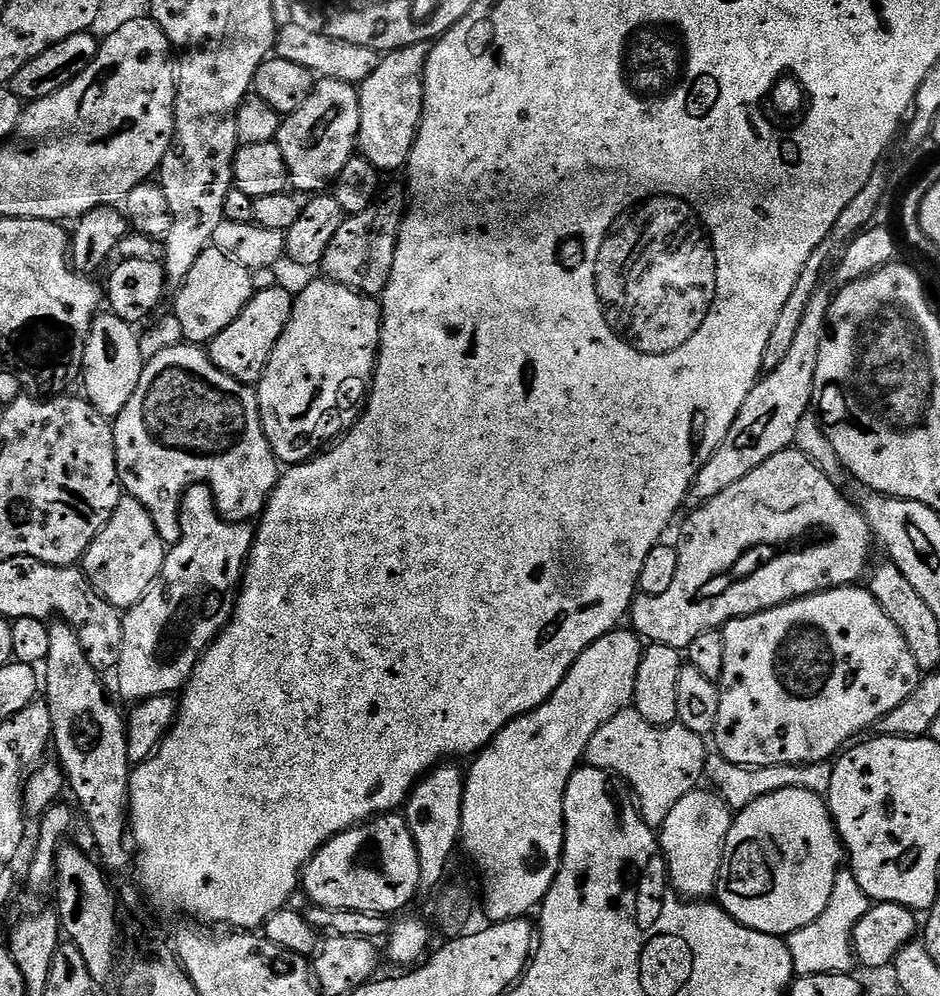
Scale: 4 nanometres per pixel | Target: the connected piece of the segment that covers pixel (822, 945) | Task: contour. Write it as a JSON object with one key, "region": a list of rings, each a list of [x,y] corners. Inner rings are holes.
{"region":[[[841,870],[834,882],[834,894],[830,894],[830,902],[823,914],[800,933],[787,937],[786,943],[792,955],[796,976],[851,973],[852,964],[857,963],[857,958],[852,953],[854,926],[858,926],[858,922],[867,914],[869,907],[870,901],[866,890],[858,886],[851,870]]]}

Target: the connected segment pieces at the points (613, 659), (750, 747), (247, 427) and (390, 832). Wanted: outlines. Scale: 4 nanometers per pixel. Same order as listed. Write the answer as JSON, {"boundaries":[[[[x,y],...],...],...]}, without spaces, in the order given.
{"boundaries":[[[[610,631],[602,638],[598,638],[598,642],[589,646],[578,658],[578,662],[574,662],[574,666],[570,666],[566,678],[562,678],[558,690],[554,690],[554,694],[550,694],[548,701],[542,706],[538,706],[534,711],[527,712],[524,716],[520,716],[514,722],[507,724],[489,742],[487,748],[471,761],[471,764],[473,763],[472,769],[467,769],[464,782],[464,801],[462,802],[462,822],[460,823],[460,844],[462,845],[462,852],[464,848],[465,854],[480,867],[480,876],[484,879],[484,912],[489,916],[487,918],[489,921],[518,920],[527,917],[531,908],[532,911],[539,909],[558,874],[564,853],[564,795],[566,794],[566,786],[570,782],[570,778],[576,773],[577,768],[581,767],[590,738],[594,738],[594,734],[598,734],[598,730],[602,726],[606,726],[606,722],[610,722],[610,718],[614,718],[619,712],[624,711],[636,698],[638,666],[644,657],[645,645],[635,631],[620,631]]],[[[860,587],[832,588],[828,592],[819,592],[813,596],[804,596],[800,600],[791,600],[789,604],[783,604],[746,618],[731,620],[729,624],[724,625],[722,631],[726,650],[722,661],[722,674],[718,681],[720,701],[718,702],[718,722],[714,733],[715,751],[719,755],[747,768],[765,768],[779,764],[789,766],[823,764],[831,761],[849,742],[855,741],[857,737],[864,734],[859,734],[859,732],[866,731],[871,724],[873,727],[883,716],[890,714],[890,710],[898,710],[898,706],[902,706],[902,702],[906,702],[906,698],[914,694],[916,685],[922,679],[922,673],[914,662],[914,654],[910,654],[910,646],[906,646],[906,638],[902,638],[898,626],[894,626],[894,622],[886,618],[882,606],[878,606],[871,591],[867,587]]],[[[187,342],[162,350],[145,363],[138,390],[134,390],[134,398],[126,402],[122,414],[114,418],[112,433],[121,489],[142,502],[165,546],[180,540],[180,500],[193,484],[207,484],[220,519],[247,524],[263,513],[282,475],[281,465],[264,433],[256,388],[218,370],[203,347]]],[[[385,814],[375,817],[355,828],[346,830],[334,838],[327,840],[324,845],[312,856],[312,861],[304,867],[302,877],[302,892],[312,899],[311,903],[318,908],[329,908],[330,910],[350,910],[351,912],[368,912],[371,916],[391,917],[391,912],[400,912],[416,896],[416,891],[421,891],[420,867],[418,866],[418,850],[414,838],[410,834],[405,817],[400,814]]]]}

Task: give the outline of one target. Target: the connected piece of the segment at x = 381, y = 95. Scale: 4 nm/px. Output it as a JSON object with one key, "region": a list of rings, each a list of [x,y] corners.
{"region":[[[415,44],[395,48],[383,57],[370,77],[358,85],[360,94],[359,155],[366,157],[381,174],[396,172],[407,165],[420,119],[424,113],[424,63],[428,57],[428,44]]]}

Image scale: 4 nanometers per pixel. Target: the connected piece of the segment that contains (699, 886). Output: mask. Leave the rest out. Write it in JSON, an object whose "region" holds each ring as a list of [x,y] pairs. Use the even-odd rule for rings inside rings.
{"region":[[[697,790],[686,794],[686,798],[682,798],[678,806],[670,810],[670,814],[666,814],[666,822],[658,829],[660,851],[664,854],[664,863],[668,865],[671,887],[685,898],[708,898],[715,893],[726,834],[730,834],[734,819],[733,809],[715,791],[707,791]]]}

